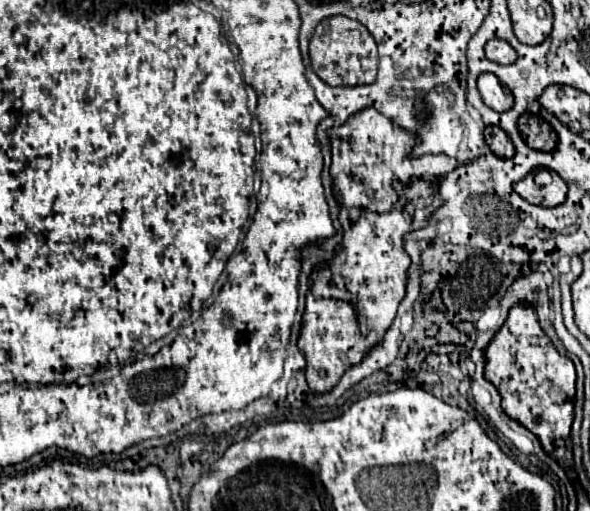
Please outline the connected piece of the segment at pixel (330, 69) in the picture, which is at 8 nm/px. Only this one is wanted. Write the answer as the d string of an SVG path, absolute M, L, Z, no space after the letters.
M347 16L325 18L309 42L309 58L315 74L329 86L373 84L378 72L378 50L369 30Z

